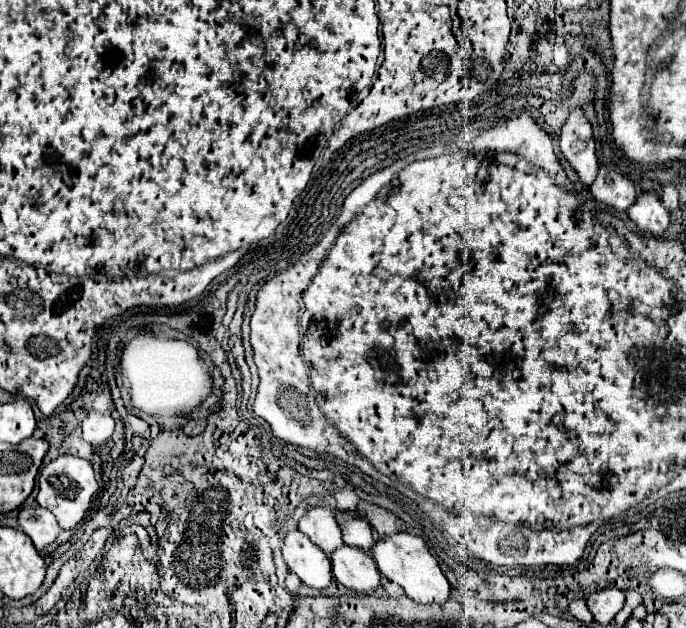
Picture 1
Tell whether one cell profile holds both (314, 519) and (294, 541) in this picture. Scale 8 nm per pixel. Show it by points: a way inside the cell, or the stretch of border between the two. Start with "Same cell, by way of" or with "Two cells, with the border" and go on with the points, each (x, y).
Two cells, with the border (298, 529), (303, 531), (303, 534), (308, 536), (315, 546), (318, 546), (330, 557)

